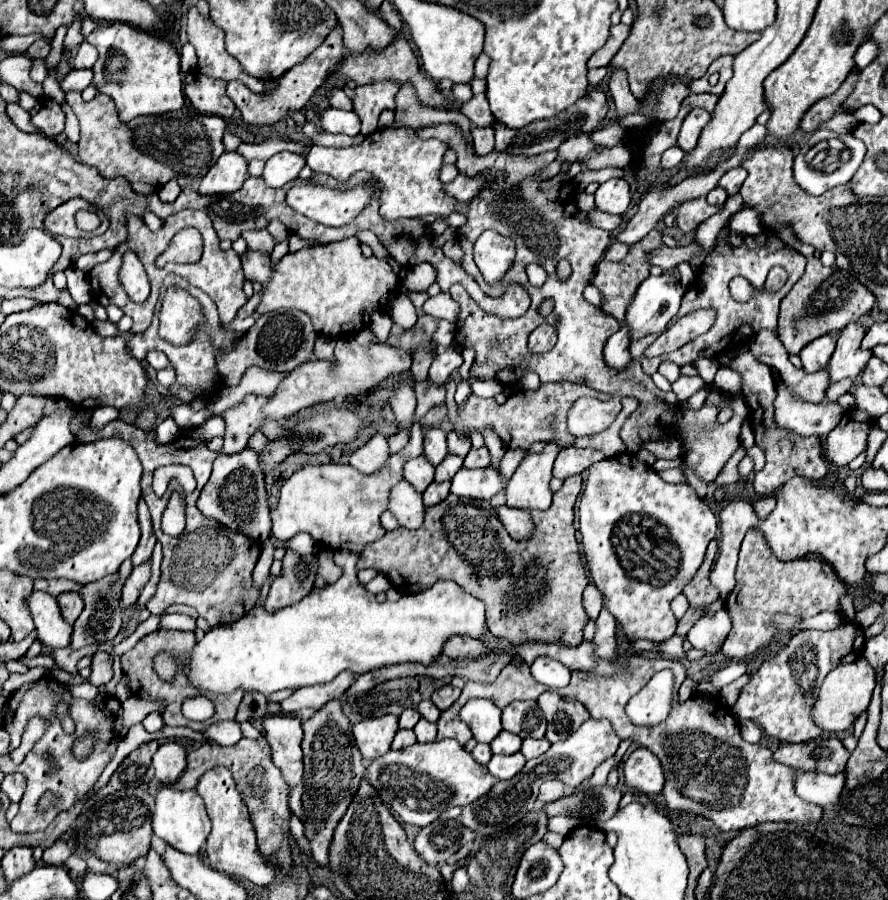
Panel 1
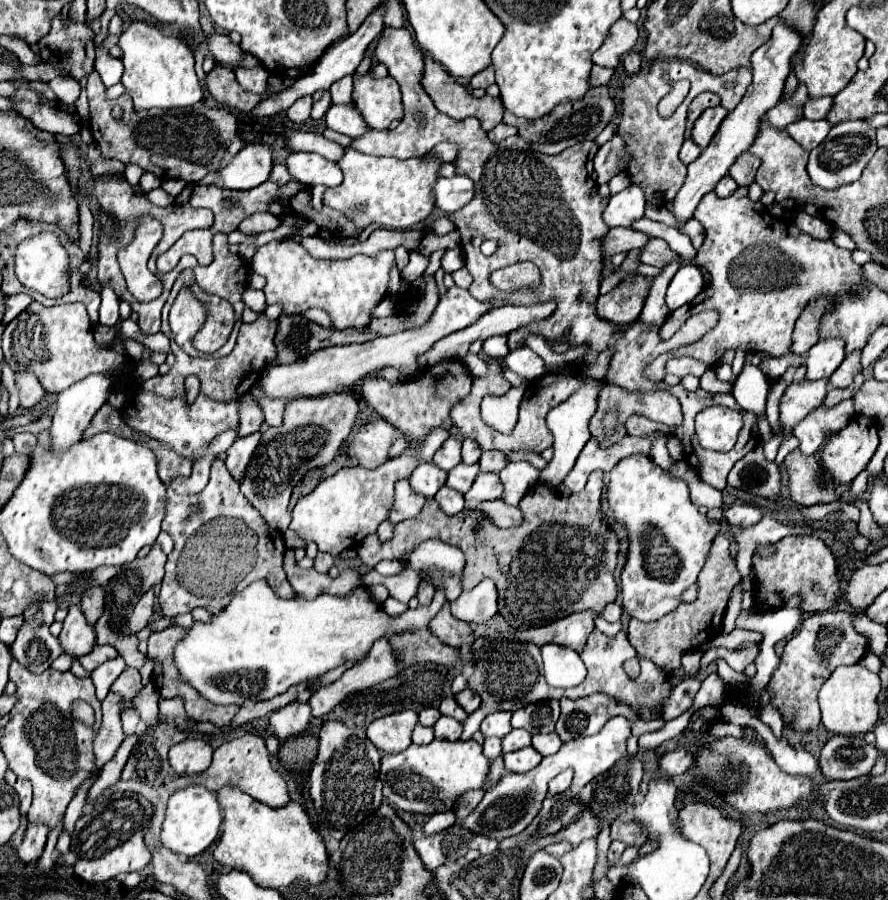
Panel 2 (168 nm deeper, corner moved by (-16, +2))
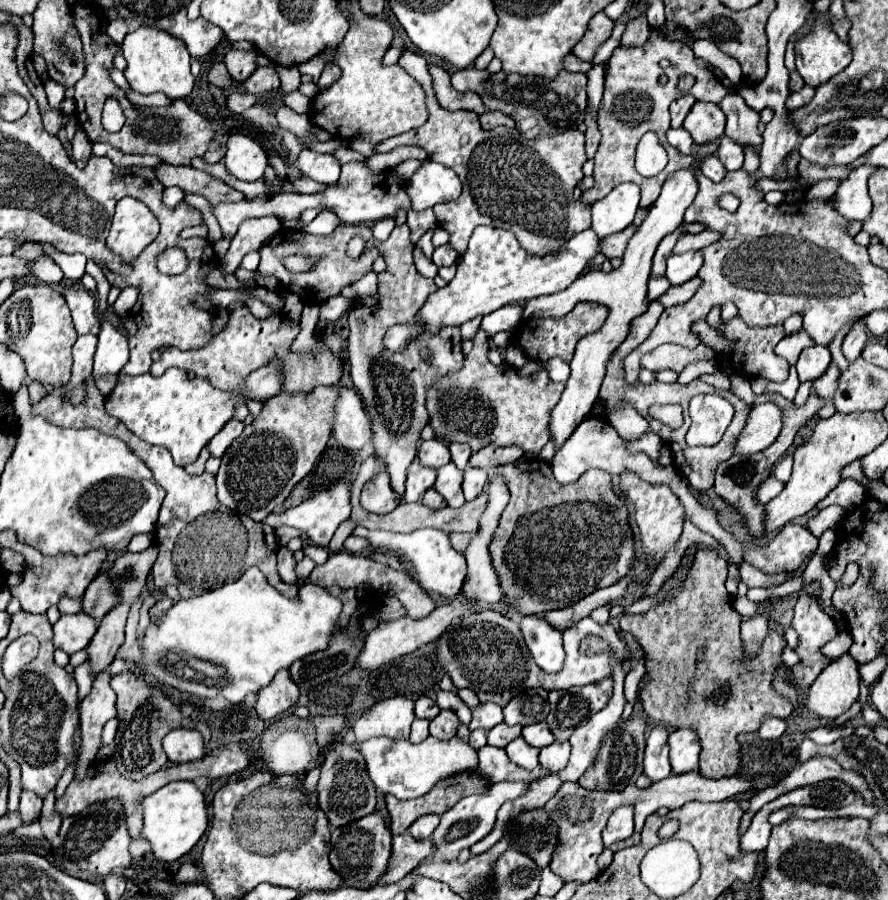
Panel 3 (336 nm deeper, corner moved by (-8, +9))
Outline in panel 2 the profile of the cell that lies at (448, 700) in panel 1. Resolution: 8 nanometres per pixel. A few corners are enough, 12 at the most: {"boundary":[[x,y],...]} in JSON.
{"boundary":[[466,688],[456,702],[470,714],[480,706],[480,696]]}

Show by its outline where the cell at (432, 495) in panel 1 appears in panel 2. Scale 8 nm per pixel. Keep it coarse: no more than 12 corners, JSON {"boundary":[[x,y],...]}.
{"boundary":[[442,486],[434,500],[446,514],[464,510],[464,496]]}

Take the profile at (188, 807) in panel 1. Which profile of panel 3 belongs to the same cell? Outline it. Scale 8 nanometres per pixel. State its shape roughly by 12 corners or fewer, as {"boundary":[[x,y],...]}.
{"boundary":[[174,781],[142,799],[142,837],[160,861],[208,827],[202,791]]}

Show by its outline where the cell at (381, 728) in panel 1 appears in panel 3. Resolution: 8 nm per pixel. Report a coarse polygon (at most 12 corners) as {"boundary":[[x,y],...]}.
{"boundary":[[380,701],[354,723],[356,741],[408,739],[414,701]]}

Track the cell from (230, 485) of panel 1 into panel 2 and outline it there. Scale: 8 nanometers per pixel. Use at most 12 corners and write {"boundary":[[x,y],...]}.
{"boundary":[[260,432],[236,438],[228,448],[226,468],[236,480],[260,444]]}

